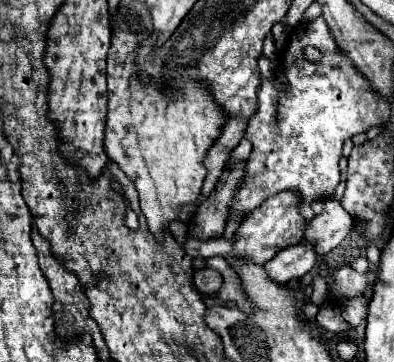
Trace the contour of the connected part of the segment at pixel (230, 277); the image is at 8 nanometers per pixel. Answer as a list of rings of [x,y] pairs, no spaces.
[[[213,256],[213,258],[207,258],[205,264],[211,266],[211,268],[215,268],[215,270],[219,270],[223,274],[223,286],[219,288],[217,298],[221,298],[221,300],[233,300],[241,312],[253,314],[255,306],[249,300],[239,274],[227,264],[227,260],[221,258],[221,256]]]

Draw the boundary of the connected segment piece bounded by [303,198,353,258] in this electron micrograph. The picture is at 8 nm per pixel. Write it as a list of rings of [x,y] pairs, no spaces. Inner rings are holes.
[[[329,198],[325,202],[325,212],[305,224],[303,242],[311,242],[317,256],[323,258],[327,252],[343,242],[343,238],[351,232],[351,226],[353,218],[343,210],[337,200]]]

